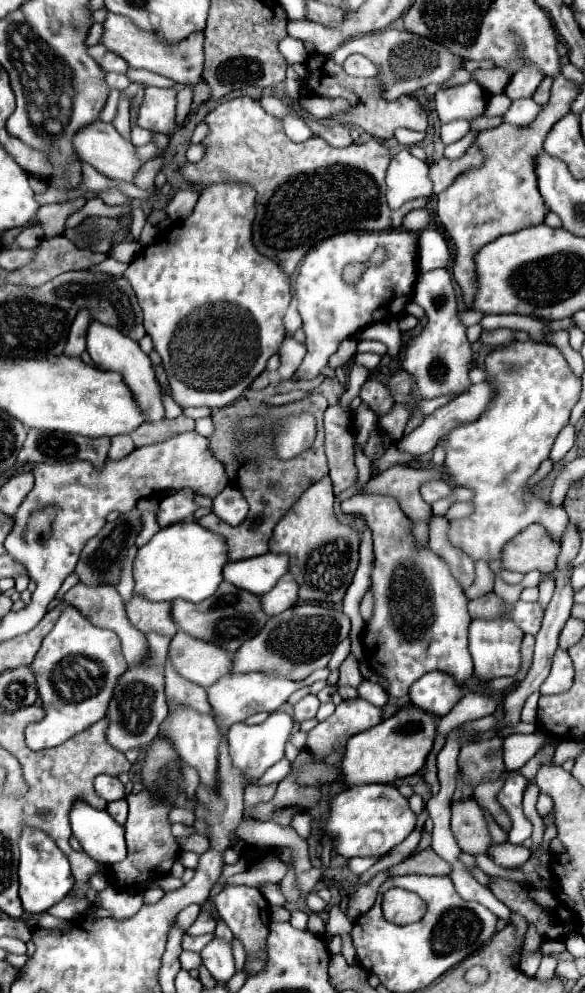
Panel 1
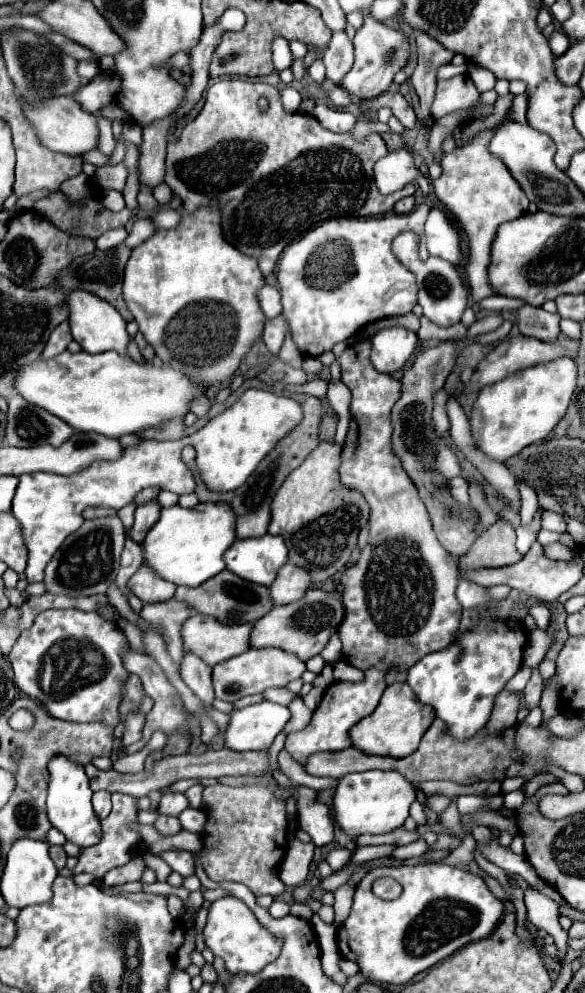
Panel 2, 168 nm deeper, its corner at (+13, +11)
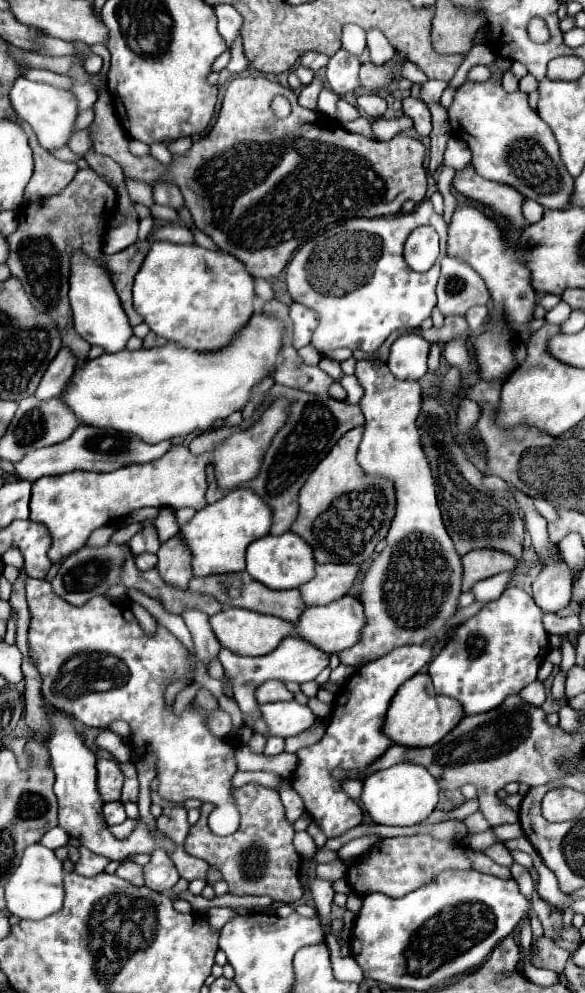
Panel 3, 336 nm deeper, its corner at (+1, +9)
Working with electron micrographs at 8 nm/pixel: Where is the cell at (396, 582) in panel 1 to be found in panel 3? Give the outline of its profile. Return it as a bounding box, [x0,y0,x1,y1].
[340,361,462,665]

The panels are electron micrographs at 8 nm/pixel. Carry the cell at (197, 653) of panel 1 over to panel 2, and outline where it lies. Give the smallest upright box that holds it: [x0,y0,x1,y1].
[184,615,254,665]

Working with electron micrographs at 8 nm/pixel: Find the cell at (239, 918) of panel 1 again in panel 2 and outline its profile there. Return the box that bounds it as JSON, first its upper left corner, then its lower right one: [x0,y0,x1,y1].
[202,897,282,975]

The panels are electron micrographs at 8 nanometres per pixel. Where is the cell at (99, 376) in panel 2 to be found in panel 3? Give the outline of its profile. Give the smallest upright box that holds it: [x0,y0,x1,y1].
[60,313,284,443]

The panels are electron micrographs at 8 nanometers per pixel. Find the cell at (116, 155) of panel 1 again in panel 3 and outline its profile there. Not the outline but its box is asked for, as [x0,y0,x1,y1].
[10,77,78,151]

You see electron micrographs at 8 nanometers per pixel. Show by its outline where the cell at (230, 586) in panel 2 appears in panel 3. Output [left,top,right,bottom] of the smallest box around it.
[190,571,306,621]

